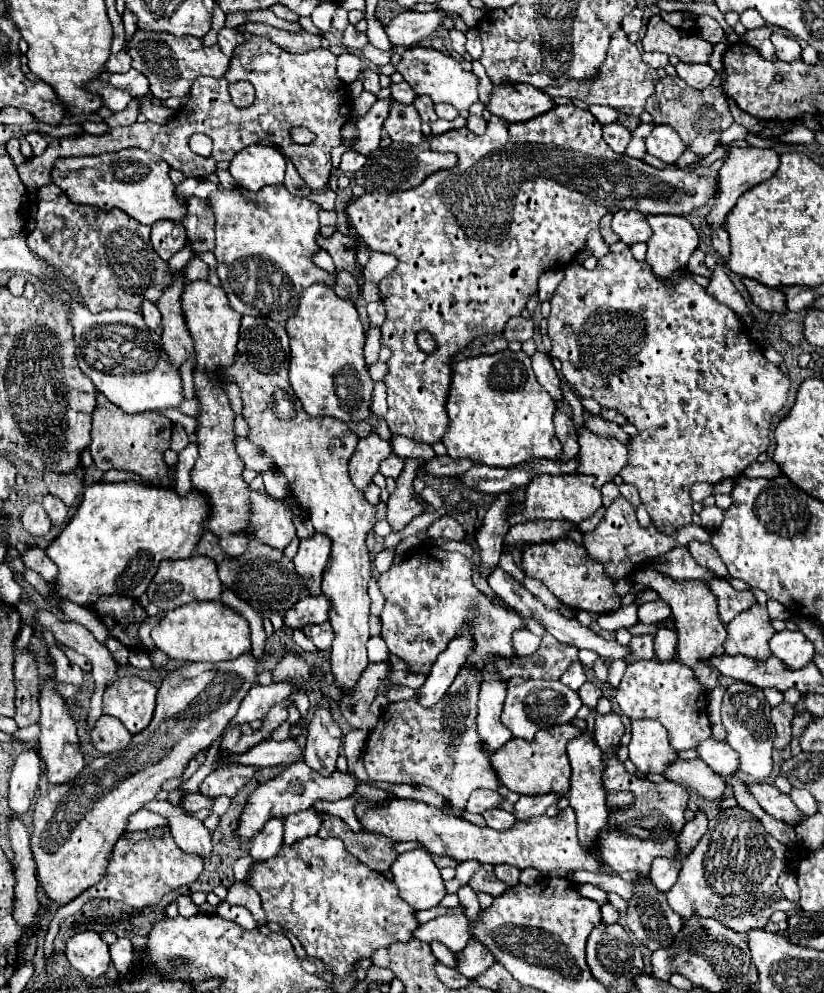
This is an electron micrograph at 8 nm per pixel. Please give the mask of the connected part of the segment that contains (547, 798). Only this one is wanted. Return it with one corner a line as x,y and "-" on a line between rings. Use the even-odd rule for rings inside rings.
547,792
541,796
521,796
519,802
515,804
515,818
517,820
525,820
531,816
541,816
545,814
545,810
553,804
557,804
561,798
559,792

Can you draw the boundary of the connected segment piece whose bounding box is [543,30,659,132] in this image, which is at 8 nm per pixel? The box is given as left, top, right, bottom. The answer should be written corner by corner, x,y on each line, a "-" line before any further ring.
617,30
617,34
613,34
613,40
609,42
609,52
605,56
605,60
601,62
601,68
597,72
597,76
593,76
593,80
569,80
563,86
557,88
543,88
545,94
549,96
567,96
567,98
577,98
583,100
585,104
603,104
603,106
611,106
619,112
619,120
623,126
629,131
635,130
641,123
638,116
628,116
621,111
621,108
635,108
635,106
643,106
645,100
653,94
655,84
657,84
659,76
657,70
649,68
643,60
641,60
641,52
637,50
635,44
631,44
627,40
627,34
623,30

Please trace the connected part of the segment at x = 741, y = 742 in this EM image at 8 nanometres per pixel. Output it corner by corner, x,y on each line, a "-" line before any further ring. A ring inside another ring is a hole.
735,682
725,688
721,704
721,720
727,732
729,746
739,754
739,770
753,776
755,780
765,780
773,772
773,724
771,724
771,706
761,688
755,688
747,682

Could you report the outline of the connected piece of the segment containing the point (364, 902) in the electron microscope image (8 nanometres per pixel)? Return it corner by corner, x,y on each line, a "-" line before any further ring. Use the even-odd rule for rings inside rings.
309,836
295,842
293,846
283,846
273,858
253,868
249,884
261,896
267,920
281,924
291,934
295,934
305,952
311,958
325,962
333,970
333,976
351,974
361,958
371,958
371,954
379,948
387,948
393,942
411,940
411,932
419,926
413,918
413,908
409,908
409,904
397,896
395,884
359,862
337,838
321,840
319,836

